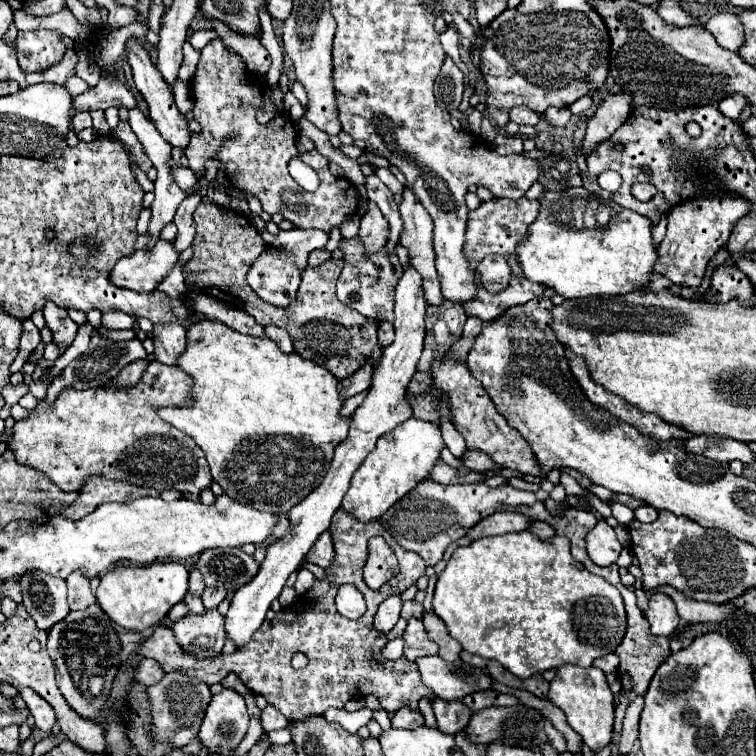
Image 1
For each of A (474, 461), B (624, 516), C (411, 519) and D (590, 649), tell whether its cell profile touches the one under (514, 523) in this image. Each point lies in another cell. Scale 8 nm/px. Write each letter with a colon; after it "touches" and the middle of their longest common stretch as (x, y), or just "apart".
A: apart
B: apart
C: touches (482, 519)
D: touches (500, 533)

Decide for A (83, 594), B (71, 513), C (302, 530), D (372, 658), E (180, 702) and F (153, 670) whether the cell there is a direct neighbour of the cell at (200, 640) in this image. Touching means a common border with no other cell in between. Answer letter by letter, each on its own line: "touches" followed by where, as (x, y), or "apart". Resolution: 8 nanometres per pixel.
A: apart
B: apart
C: touches (224, 626)
D: touches (190, 652)
E: apart
F: apart

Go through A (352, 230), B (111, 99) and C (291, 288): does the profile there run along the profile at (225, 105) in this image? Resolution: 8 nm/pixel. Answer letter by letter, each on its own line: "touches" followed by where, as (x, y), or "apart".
A: touches (345, 219)
B: apart
C: touches (313, 228)

